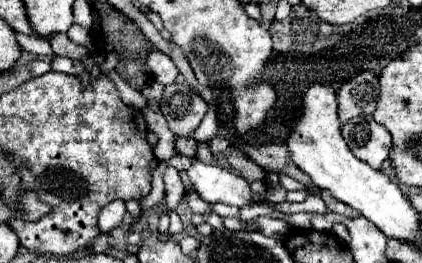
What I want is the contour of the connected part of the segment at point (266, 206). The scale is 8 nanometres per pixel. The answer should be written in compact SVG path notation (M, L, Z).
M253 202L245 208L239 208L239 220L241 222L249 222L253 218L259 216L273 216L273 218L285 218L287 214L283 214L281 210L277 210L271 202Z

